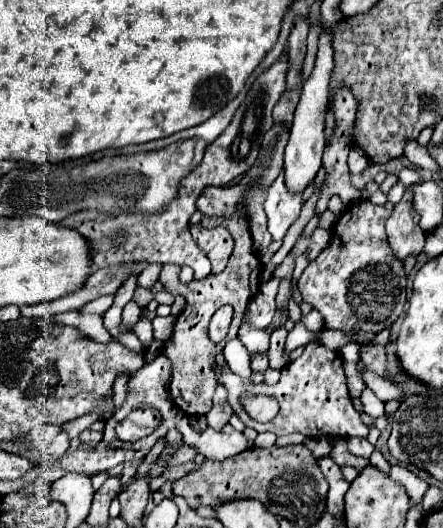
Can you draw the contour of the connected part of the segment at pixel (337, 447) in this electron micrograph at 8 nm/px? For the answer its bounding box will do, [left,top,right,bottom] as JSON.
[331,438,371,470]

